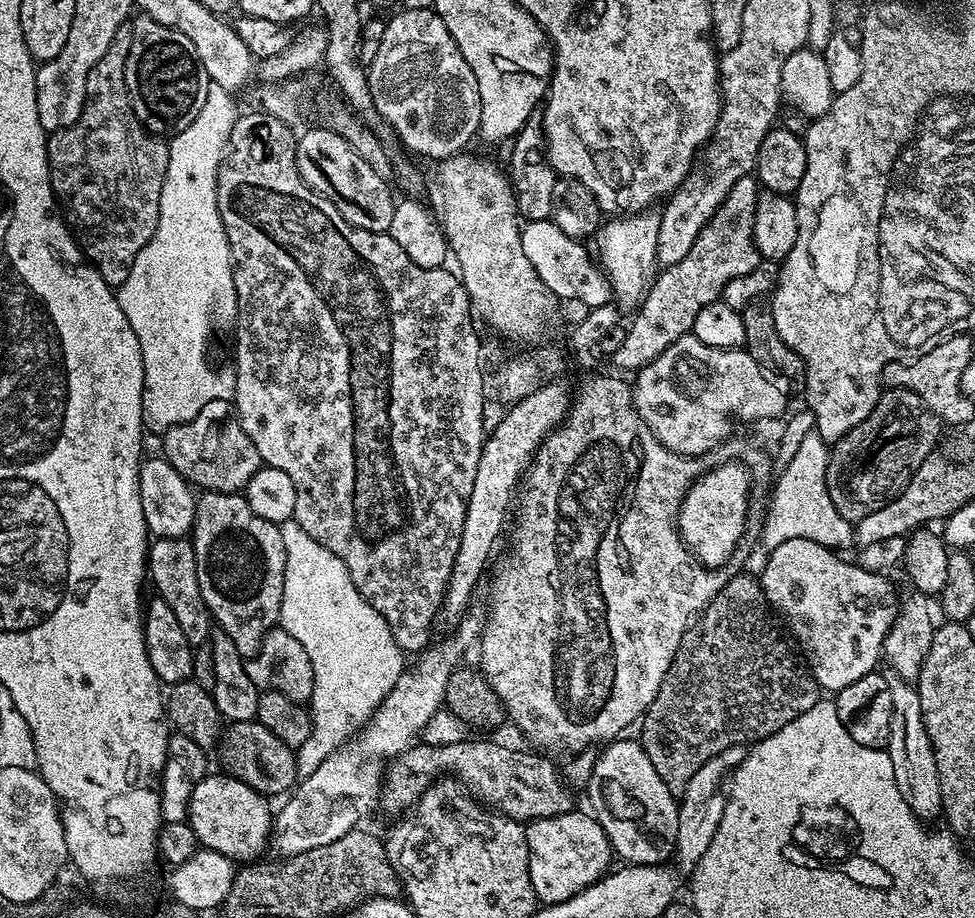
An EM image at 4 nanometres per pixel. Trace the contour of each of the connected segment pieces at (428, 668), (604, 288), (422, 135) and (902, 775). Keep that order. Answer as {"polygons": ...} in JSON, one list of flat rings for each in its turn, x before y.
{"polygons":[[[469,610,465,612,458,621,460,629,449,640,442,641,440,648,434,649,435,647,433,647,431,649,432,656,425,655,420,658,425,658,425,660,418,661,416,668,409,667,404,671,398,678,398,682,394,682,388,697,380,703,379,708,372,713,367,723,355,735,345,740,340,747,335,748,322,762,322,766,318,766,318,770,314,770,314,774,303,777,299,781,294,794,289,795,283,801,283,803,285,802,284,809,281,812,277,811,274,816,274,827,270,840,273,845,276,843,277,850,282,854,281,857,297,856,306,850,314,850,318,846,330,846,330,842,338,842,338,838,342,838,359,825,356,823,371,810,372,804,374,808,380,795,382,773,385,771,386,762,395,760,397,756,401,756,413,747,417,743,418,734,423,733,426,722,430,722,430,718,434,718,434,714,441,711,444,704,446,682,453,670,463,661,460,659,467,654,468,647,471,644,473,647,479,641,480,633,484,631,485,619,483,611]],[[551,219,530,220,521,227,522,250,534,266,553,297,561,301,575,301,586,304,591,309,609,303,612,298,610,284,599,265,595,264,591,253,583,250,583,243,566,237]],[[431,7,408,8,405,12,397,11,393,20,389,19,385,26,385,34,377,53,367,65,370,98,374,98,374,106,378,114,392,127,395,139,401,140,412,152,420,156,429,156,432,162,445,160,465,151,480,130,480,99,478,84,470,66,466,66,466,58,458,50,454,38,446,30,446,24]],[[896,678,891,681,891,685,892,717,888,727,886,751,894,766,894,778,898,782,898,790,902,798,906,798,906,806,910,806,913,814,925,821,932,820,935,816,941,815,942,794,938,782,938,770,934,762,934,750,928,737,928,727,924,725,922,718,922,702,911,683]]]}

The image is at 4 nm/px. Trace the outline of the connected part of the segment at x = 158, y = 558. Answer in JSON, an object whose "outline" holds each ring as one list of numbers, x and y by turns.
{"outline":[[179,536,153,539,148,551,146,568,150,573,151,583,152,580,156,583,155,595,166,601,170,610,174,610,178,623,182,625,182,631,186,633,186,642,193,646,209,643,214,631,214,621,202,598,202,590,198,590,195,543,191,539]]}

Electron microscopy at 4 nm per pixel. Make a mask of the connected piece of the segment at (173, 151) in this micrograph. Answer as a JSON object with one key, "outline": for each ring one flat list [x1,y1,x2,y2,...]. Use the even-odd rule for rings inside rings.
{"outline":[[209,87,206,106,202,106,202,110,198,110,198,118,194,118,194,122,190,122,190,126,186,126,186,130,182,130,167,141,168,165,166,166,166,178,162,182,158,226,154,230,150,242,146,242,146,246,142,246,138,258,134,258,134,262,130,266,130,274,126,274,126,282,118,285,118,299,122,306,122,314,126,314,126,322,130,322,130,330,132,331,135,343,140,346,140,357,142,358,142,366,144,367,142,418,144,419,145,429,149,433,157,432,157,434,163,434,168,429,174,427,175,424,190,422,200,413,202,406,206,406,206,402,214,402,221,399,225,395,224,391,227,388,229,391,230,388,229,381,227,384,212,369,212,364,208,361,208,335,212,332,212,319,215,318,220,304,229,304,229,306,232,306,236,302,236,287,234,286,234,278,232,277,232,251,230,250,230,242,226,238,226,230,222,226,222,218,218,214,218,202,216,201,218,170,220,169,221,162,224,161,224,154,228,146,228,139,232,133,232,127,235,126,238,119,238,112,235,112,236,106,232,100,233,97,225,88]]}

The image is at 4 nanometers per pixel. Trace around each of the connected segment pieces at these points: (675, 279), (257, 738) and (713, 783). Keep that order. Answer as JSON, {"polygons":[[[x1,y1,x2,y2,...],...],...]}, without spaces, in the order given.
{"polygons":[[[743,176,730,186,730,194,709,218,706,226,694,238,686,258,674,266,663,269,650,284,640,301,632,320,627,325,625,341,618,347,614,360,624,368,639,370,666,350,678,338,689,335,702,306,717,303,723,297,726,282,738,278,738,274,750,274,762,262,760,252,754,246,754,206,761,187,755,177]],[[259,720,229,723,222,732,224,764,229,773,265,798,283,797,297,787,296,753,282,738,274,738]],[[736,744,722,754,710,758,710,762,706,762,706,766,702,766,702,770,698,770,698,774,694,774,694,778,690,778,684,791,679,793,675,855,681,856,688,863,688,866,696,865,702,858,702,854,706,854,718,828,718,822,722,820,724,813,726,777,744,761,745,755,745,745]]]}

